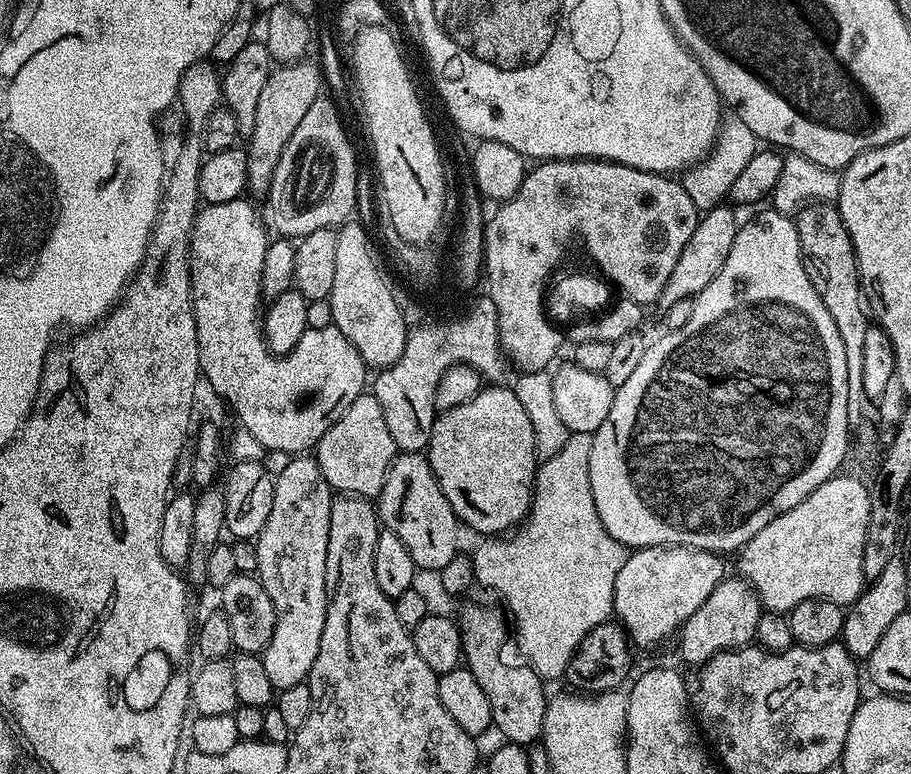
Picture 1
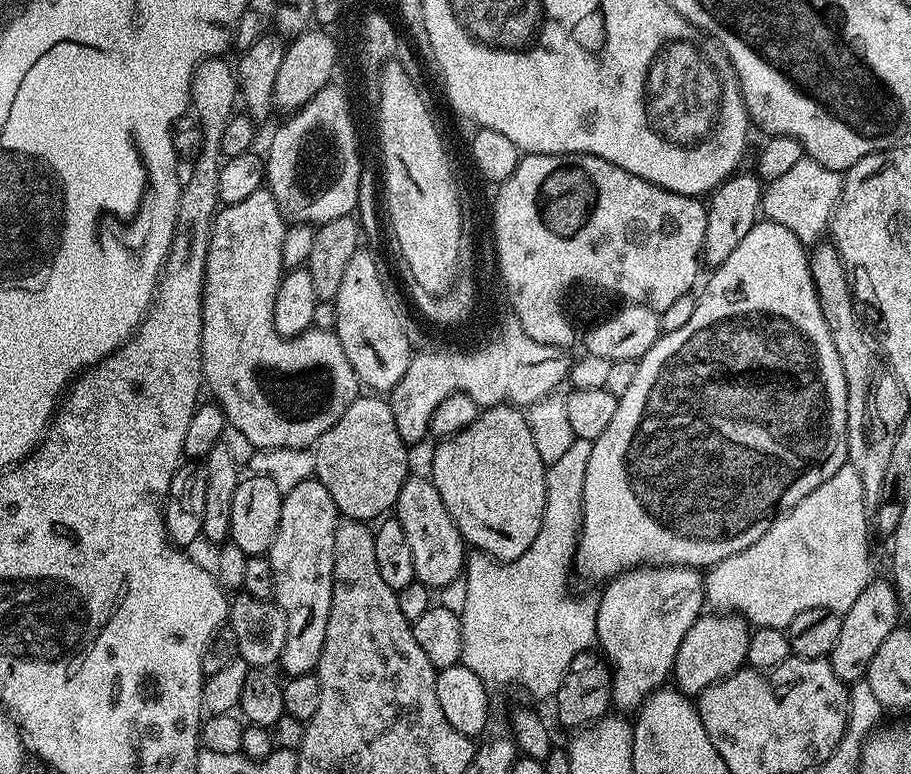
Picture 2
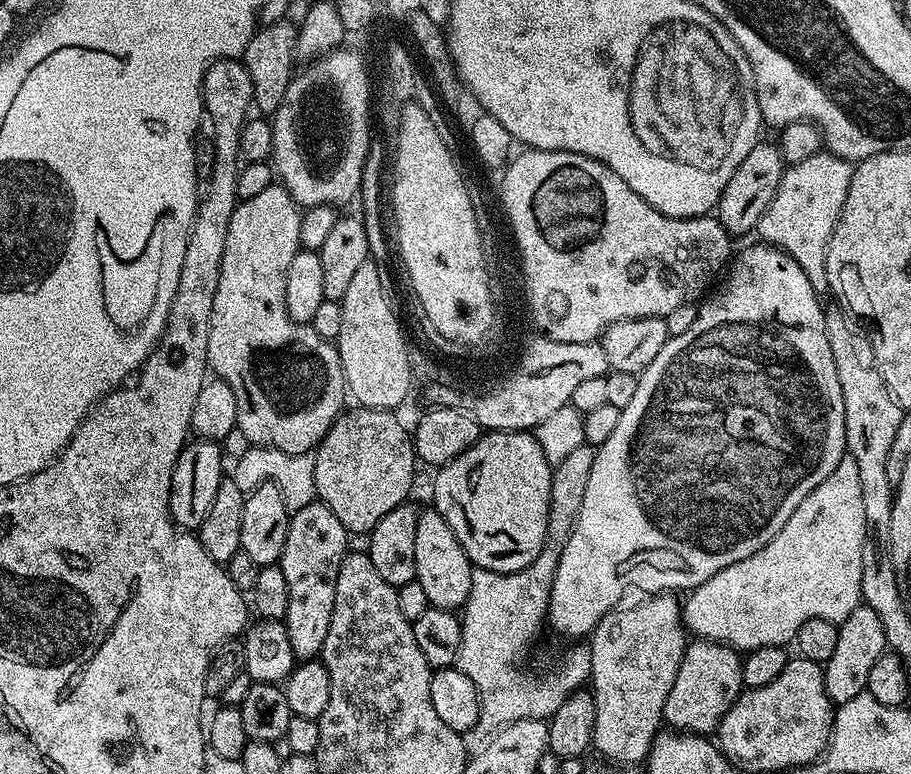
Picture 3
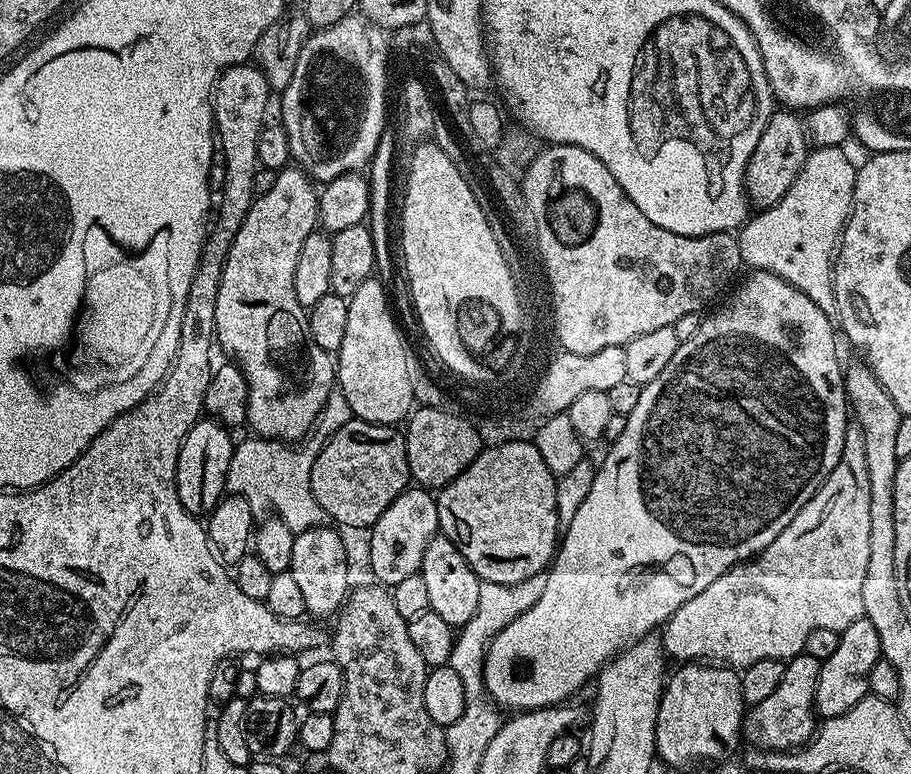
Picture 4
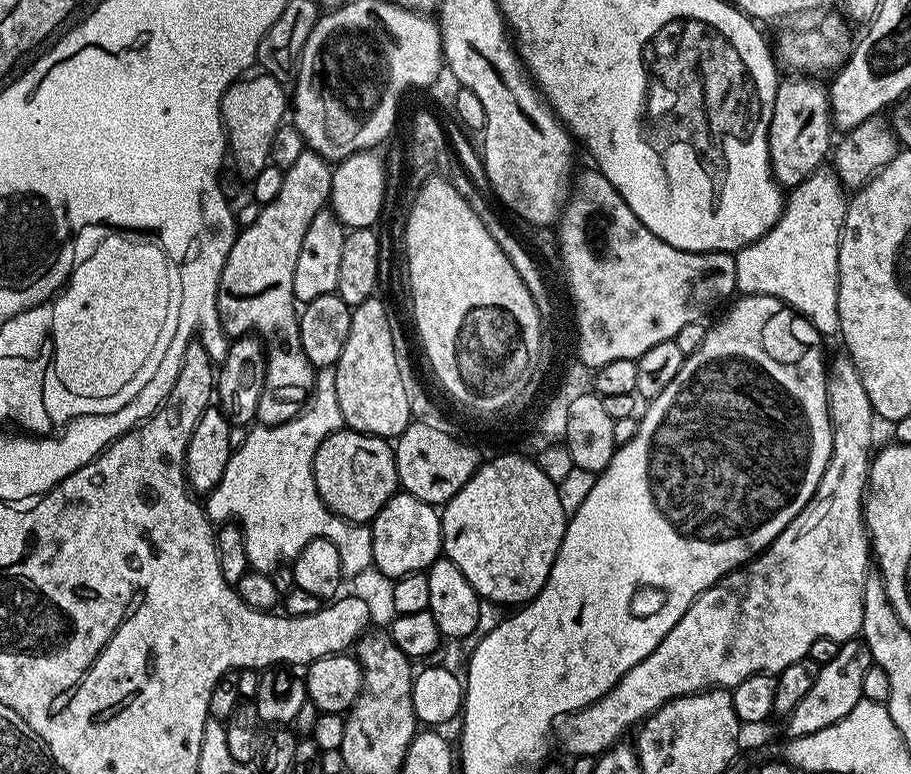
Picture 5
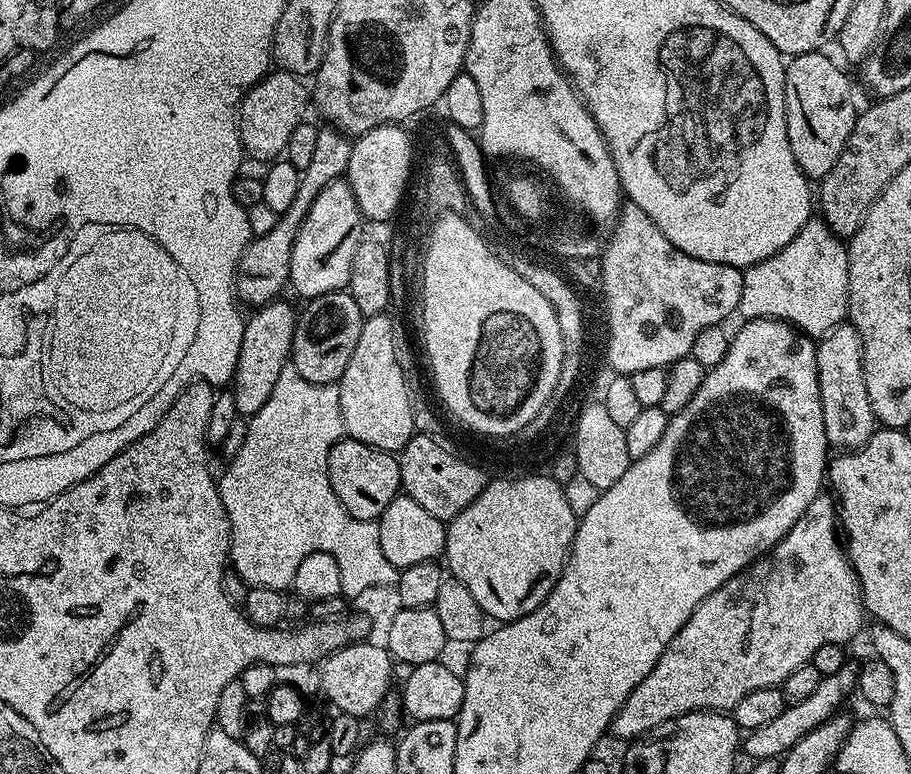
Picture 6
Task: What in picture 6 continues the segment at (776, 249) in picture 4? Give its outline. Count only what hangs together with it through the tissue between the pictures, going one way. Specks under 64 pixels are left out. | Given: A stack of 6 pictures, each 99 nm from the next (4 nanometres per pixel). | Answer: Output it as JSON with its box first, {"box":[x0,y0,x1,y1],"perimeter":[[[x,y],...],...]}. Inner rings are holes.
{"box":[738,218,850,338],"perimeter":[[[813,218],[802,226],[802,230],[778,254],[769,260],[763,260],[743,269],[744,285],[738,309],[739,315],[749,320],[783,320],[799,330],[803,335],[819,338],[834,326],[848,320],[848,295],[850,294],[850,278],[848,277],[847,247],[832,233],[823,219]]]}

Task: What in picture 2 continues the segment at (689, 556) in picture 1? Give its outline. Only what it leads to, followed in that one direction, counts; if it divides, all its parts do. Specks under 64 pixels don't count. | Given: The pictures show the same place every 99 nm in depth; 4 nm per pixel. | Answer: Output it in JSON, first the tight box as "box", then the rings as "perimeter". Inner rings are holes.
{"box":[596,566,706,714],"perimeter":[[[641,566],[613,576],[603,588],[604,593],[599,593],[596,606],[596,644],[612,669],[613,705],[621,713],[632,714],[653,692],[665,687],[667,680],[664,679],[672,676],[678,646],[682,646],[686,630],[694,626],[694,622],[706,608],[704,576],[694,568]]]}

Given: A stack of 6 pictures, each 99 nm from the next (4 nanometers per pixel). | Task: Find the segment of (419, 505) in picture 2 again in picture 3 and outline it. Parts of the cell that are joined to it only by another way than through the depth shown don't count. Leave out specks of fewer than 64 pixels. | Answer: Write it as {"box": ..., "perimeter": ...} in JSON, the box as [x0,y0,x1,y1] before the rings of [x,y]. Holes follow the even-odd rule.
{"box":[414,506,474,609],"perimeter":[[[432,506],[420,512],[418,526],[414,530],[414,566],[416,581],[420,583],[422,590],[426,590],[426,598],[431,607],[463,609],[470,594],[474,565],[466,550],[462,550],[458,538],[454,538],[454,530],[450,530],[446,518],[442,518],[442,514],[438,514]]]}

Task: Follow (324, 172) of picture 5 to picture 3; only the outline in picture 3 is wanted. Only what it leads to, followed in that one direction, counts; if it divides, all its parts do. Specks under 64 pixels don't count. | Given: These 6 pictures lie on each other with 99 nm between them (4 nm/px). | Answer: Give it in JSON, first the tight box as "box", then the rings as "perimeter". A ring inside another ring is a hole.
{"box":[208,182,346,456],"perimeter":[[[273,182],[269,188],[264,188],[261,192],[253,194],[249,200],[241,199],[237,203],[234,214],[230,218],[230,230],[226,230],[226,250],[222,254],[222,266],[218,274],[218,290],[214,290],[214,310],[210,314],[210,338],[208,339],[208,366],[209,369],[219,379],[224,380],[227,386],[234,392],[234,399],[237,403],[236,428],[238,432],[248,439],[249,445],[257,448],[273,448],[282,450],[291,456],[312,452],[320,439],[328,433],[330,426],[336,421],[336,417],[345,411],[344,396],[346,400],[346,385],[344,382],[344,371],[340,361],[340,352],[336,349],[335,343],[324,340],[318,335],[311,324],[299,324],[290,318],[286,310],[286,298],[284,297],[283,287],[276,286],[272,292],[272,272],[282,274],[290,270],[290,262],[294,259],[294,254],[301,251],[300,247],[300,214],[301,207],[294,202],[294,198],[289,194],[284,185]]]}

